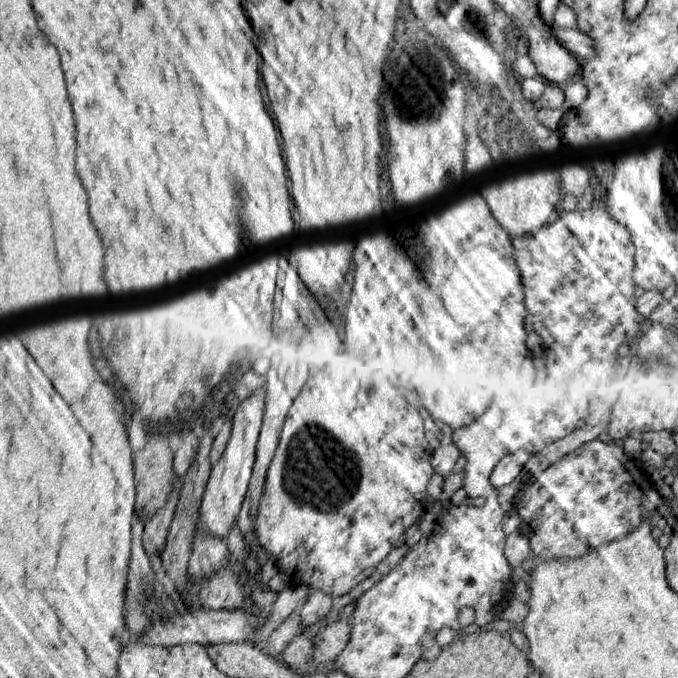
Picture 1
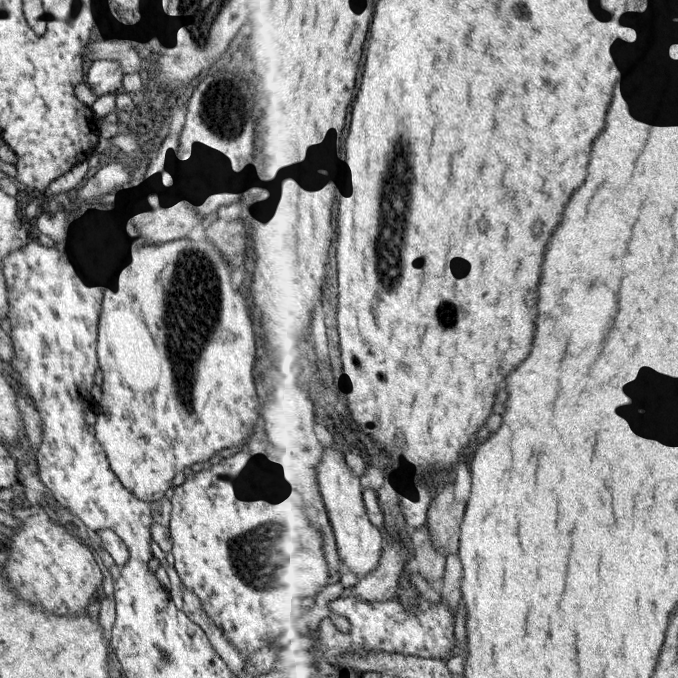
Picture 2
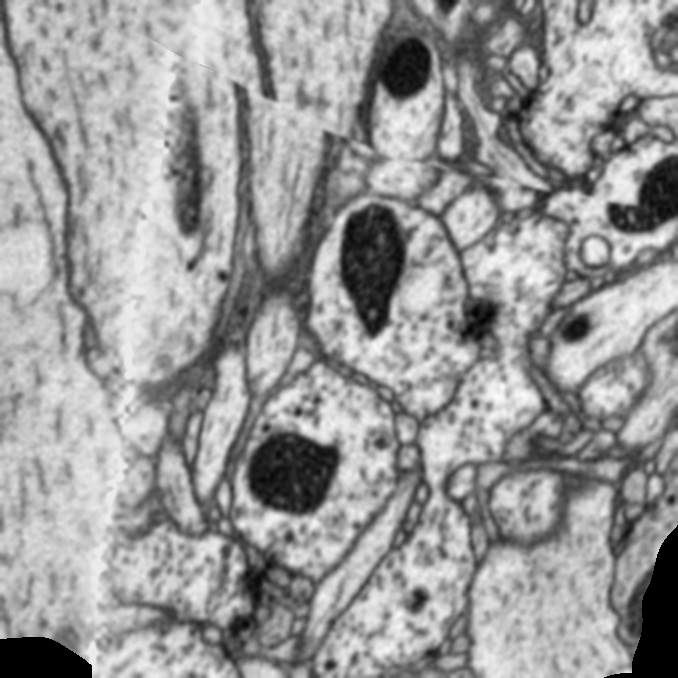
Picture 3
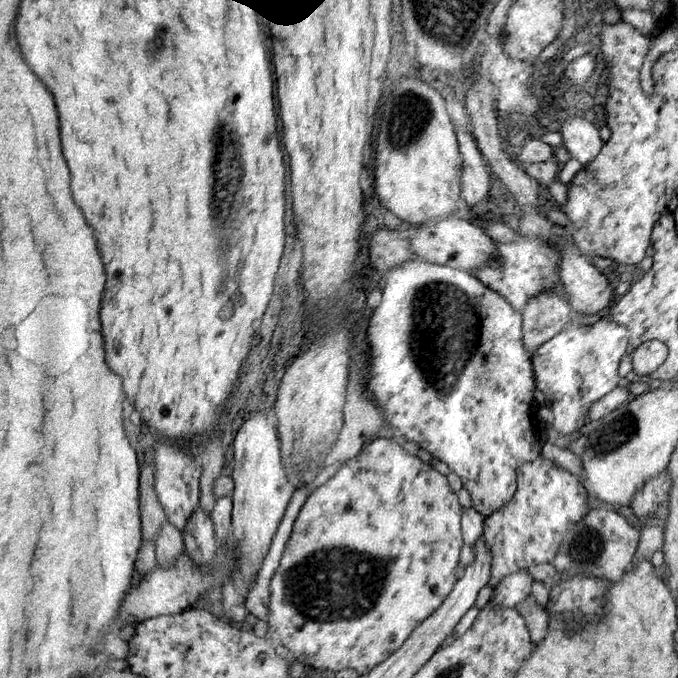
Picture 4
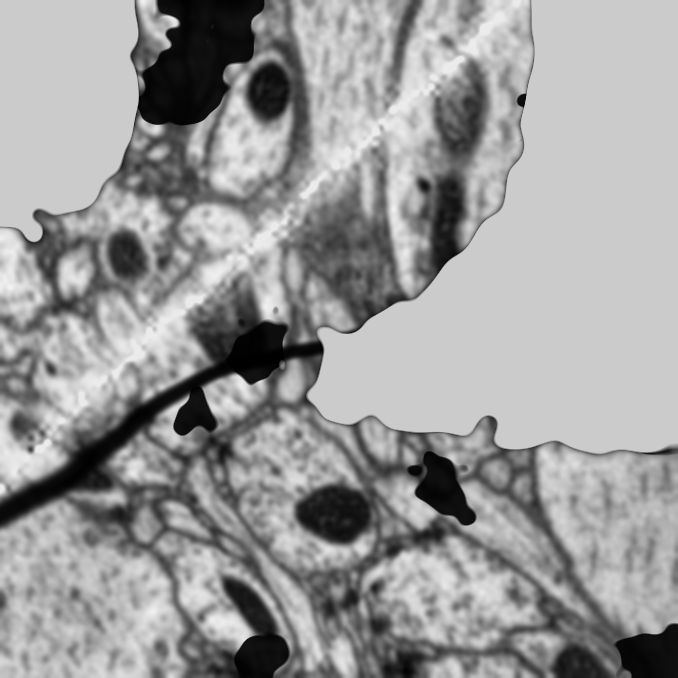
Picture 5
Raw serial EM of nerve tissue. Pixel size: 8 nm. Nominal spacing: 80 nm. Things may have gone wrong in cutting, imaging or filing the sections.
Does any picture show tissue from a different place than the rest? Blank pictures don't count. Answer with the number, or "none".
none

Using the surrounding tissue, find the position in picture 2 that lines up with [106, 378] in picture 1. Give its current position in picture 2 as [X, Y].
[497, 436]

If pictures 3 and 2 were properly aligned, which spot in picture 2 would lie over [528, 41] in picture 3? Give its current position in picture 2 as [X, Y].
[100, 55]

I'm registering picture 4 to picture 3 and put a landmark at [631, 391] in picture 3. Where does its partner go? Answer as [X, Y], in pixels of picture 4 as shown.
[673, 497]

